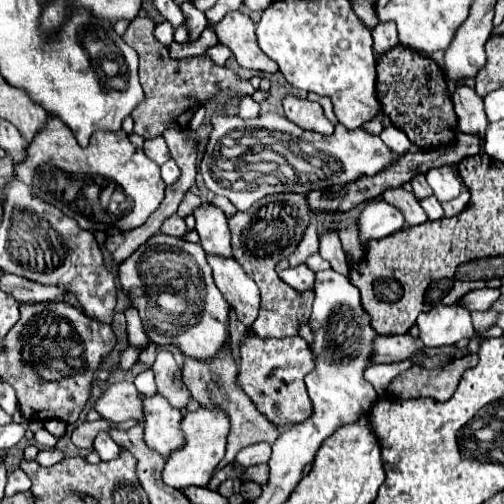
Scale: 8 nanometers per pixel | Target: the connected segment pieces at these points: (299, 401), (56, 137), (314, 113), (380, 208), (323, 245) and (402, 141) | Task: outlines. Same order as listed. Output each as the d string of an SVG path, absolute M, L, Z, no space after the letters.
M247 332L241 338L239 346L239 372L237 386L251 398L255 408L275 426L285 428L297 422L303 422L311 416L311 402L305 390L305 374L313 368L313 356L309 344L301 336L291 338L259 338L249 336Z
M49 116L47 126L29 144L27 160L23 164L19 164L17 176L27 186L31 186L41 200L57 206L67 216L75 218L79 228L91 230L91 232L111 230L111 228L119 228L121 232L133 230L133 228L141 226L159 208L159 204L163 202L163 196L165 196L165 182L161 180L159 166L151 158L147 158L141 148L135 148L129 142L129 136L125 130L117 130L117 132L99 130L91 136L89 146L81 148L75 140L73 132L55 116Z
M285 96L283 108L285 108L285 118L289 118L291 122L295 122L297 126L301 126L305 130L315 130L325 136L329 136L333 132L333 124L325 118L323 108L317 102L301 100L295 96Z
M371 200L361 212L357 224L359 240L367 242L369 238L383 238L397 232L397 228L405 226L405 218L395 206L387 204L385 200Z
M327 230L319 236L319 254L331 262L331 268L343 276L349 274L349 266L345 260L345 252L341 248L341 240L337 230Z
M393 124L387 126L387 128L383 128L383 132L381 132L379 136L381 136L381 140L383 140L395 154L405 154L405 152L413 150L411 140L409 140L401 130L397 130Z

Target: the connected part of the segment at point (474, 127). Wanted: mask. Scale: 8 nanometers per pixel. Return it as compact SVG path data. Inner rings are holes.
M459 86L453 94L453 106L457 112L457 128L465 134L475 134L483 140L487 128L487 116L483 112L483 98L469 86Z

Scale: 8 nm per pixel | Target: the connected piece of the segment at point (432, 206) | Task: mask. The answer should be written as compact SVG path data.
M429 196L429 198L421 200L421 206L427 212L429 220L439 220L439 218L445 216L445 212L443 212L443 208L441 208L441 204L439 204L439 200L435 196Z

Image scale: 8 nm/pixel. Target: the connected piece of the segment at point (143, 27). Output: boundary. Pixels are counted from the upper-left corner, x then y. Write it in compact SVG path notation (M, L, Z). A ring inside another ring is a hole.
M135 18L123 34L123 40L139 54L139 78L145 92L145 100L139 102L139 106L131 114L135 120L135 134L143 136L145 140L161 136L173 122L175 126L179 126L179 120L191 118L195 108L201 106L201 102L213 98L219 88L229 88L229 98L237 94L251 96L255 92L255 88L247 80L241 80L233 70L225 66L217 66L207 54L171 60L169 50L155 40L153 28L155 24L149 18Z

